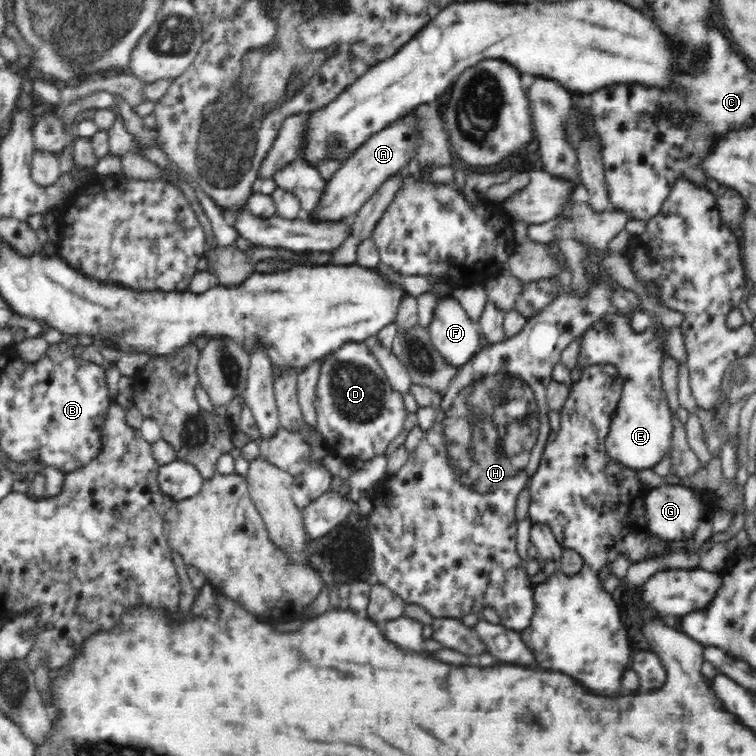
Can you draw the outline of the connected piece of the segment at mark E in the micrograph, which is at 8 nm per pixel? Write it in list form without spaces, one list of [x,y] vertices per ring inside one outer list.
[[[612,310],[603,314],[600,320],[594,321],[594,324],[581,335],[577,367],[586,368],[592,364],[613,364],[617,367],[623,378],[623,392],[605,439],[605,450],[607,456],[615,463],[642,470],[642,468],[656,466],[667,456],[673,436],[673,415],[662,384],[662,369],[660,369],[662,368],[662,346],[656,338],[656,330],[649,327],[643,332],[636,332],[632,329],[630,320],[618,311]]]

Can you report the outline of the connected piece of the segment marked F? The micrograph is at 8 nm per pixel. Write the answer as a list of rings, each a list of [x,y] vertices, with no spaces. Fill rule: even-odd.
[[[451,295],[438,301],[434,307],[432,322],[427,326],[433,347],[440,352],[446,362],[460,367],[468,362],[481,348],[480,325],[475,323]]]

